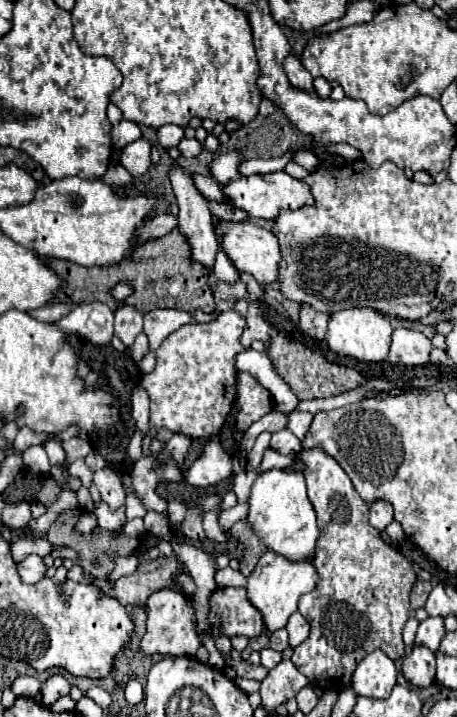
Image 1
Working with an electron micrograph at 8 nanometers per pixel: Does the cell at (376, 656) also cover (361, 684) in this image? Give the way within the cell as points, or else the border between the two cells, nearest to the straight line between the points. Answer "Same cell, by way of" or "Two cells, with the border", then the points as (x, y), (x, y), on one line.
Same cell, by way of (362, 671)

